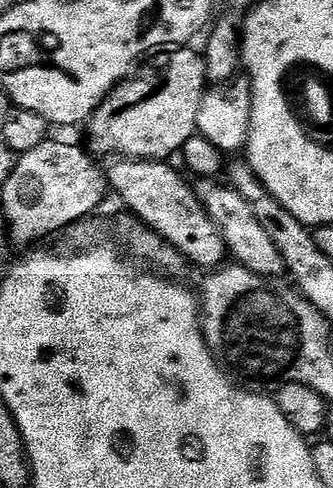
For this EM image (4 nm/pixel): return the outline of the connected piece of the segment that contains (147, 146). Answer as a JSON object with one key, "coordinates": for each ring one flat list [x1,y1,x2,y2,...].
{"coordinates":[[176,46,168,54,156,68,156,80,152,76,138,77,139,75,129,78,113,88,111,94,96,107,96,113,87,121,86,129,88,128,88,140,92,143,91,151,97,157,167,161,172,158,168,156,174,155,180,147,181,151,197,135,196,123,202,98,210,84,206,62,203,55,197,49,195,52,192,46]]}

